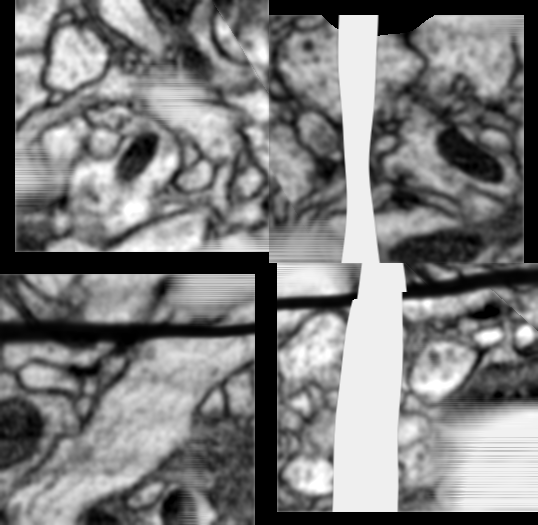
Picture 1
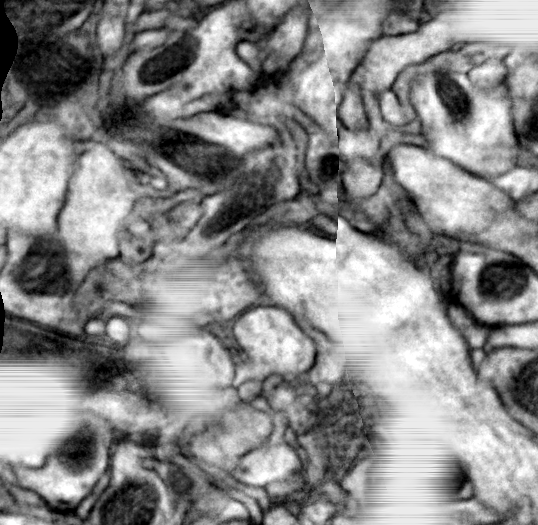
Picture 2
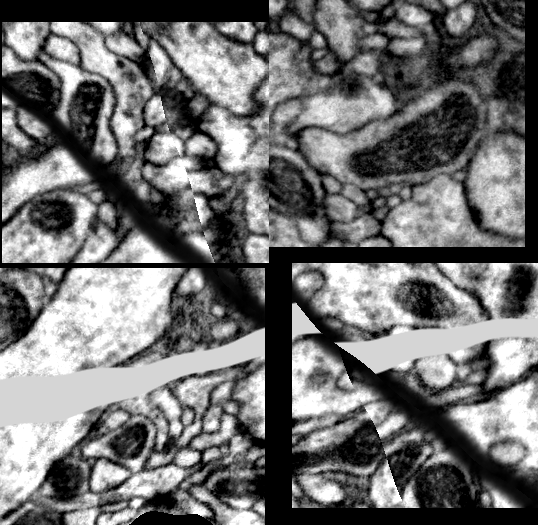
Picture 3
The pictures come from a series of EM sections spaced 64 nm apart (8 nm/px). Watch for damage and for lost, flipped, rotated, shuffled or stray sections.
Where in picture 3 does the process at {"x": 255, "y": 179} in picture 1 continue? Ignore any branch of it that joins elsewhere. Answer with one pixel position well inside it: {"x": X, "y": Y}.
{"x": 200, "y": 147}

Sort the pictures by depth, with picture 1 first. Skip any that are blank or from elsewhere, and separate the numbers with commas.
1, 2, 3

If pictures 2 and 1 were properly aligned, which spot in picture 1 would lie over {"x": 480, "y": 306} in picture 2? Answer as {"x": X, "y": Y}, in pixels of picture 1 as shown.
{"x": 93, "y": 351}

